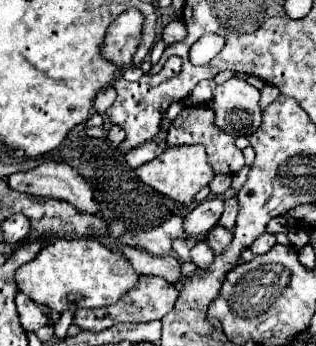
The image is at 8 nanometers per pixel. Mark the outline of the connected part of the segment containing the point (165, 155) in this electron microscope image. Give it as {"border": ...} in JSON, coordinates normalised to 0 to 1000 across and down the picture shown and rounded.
{"border":[[[557,422],[557,428],[525,428],[525,439],[513,439],[494,462],[443,480],[430,491],[430,509],[468,532],[475,543],[487,543],[494,555],[570,584],[570,590],[595,590],[614,578],[614,566],[665,532],[665,520],[684,509],[671,497],[671,480],[652,462],[652,439],[646,422]]]}

